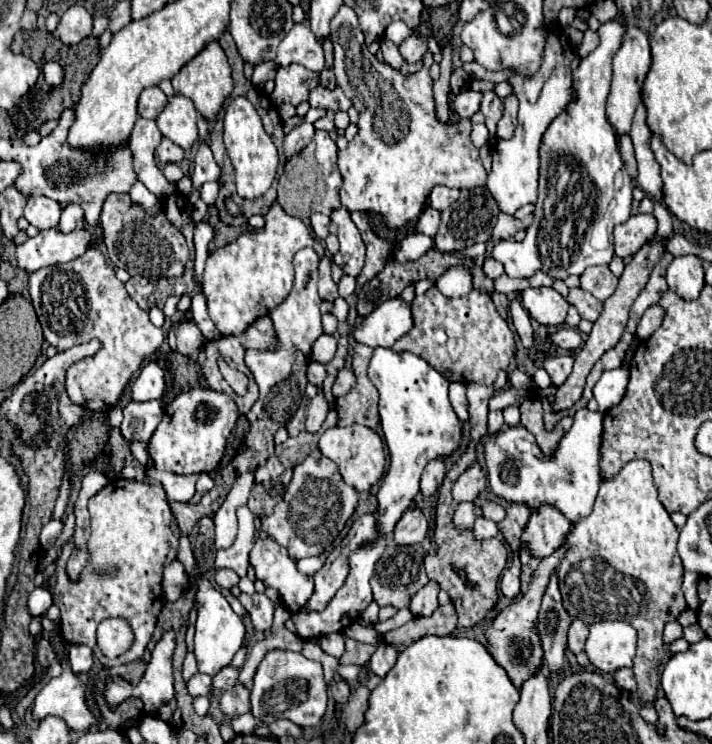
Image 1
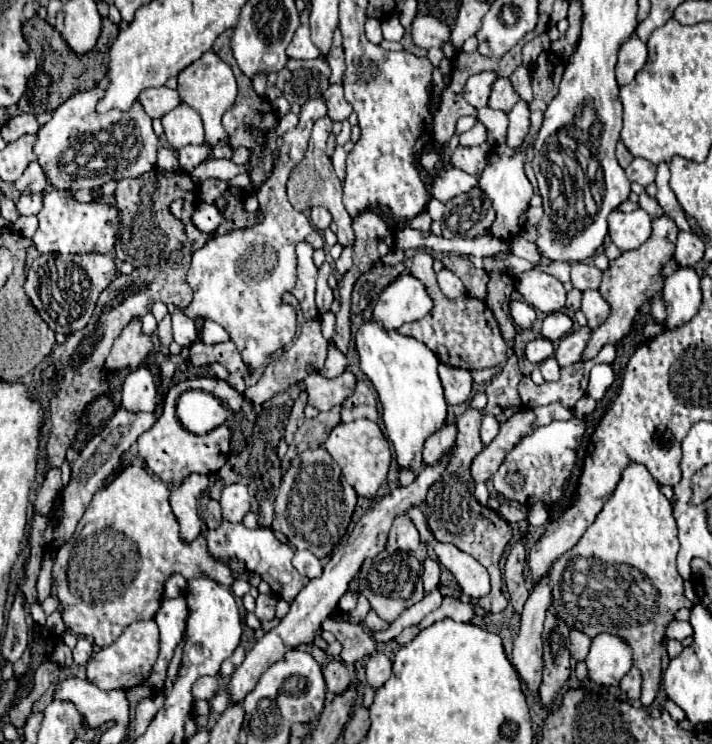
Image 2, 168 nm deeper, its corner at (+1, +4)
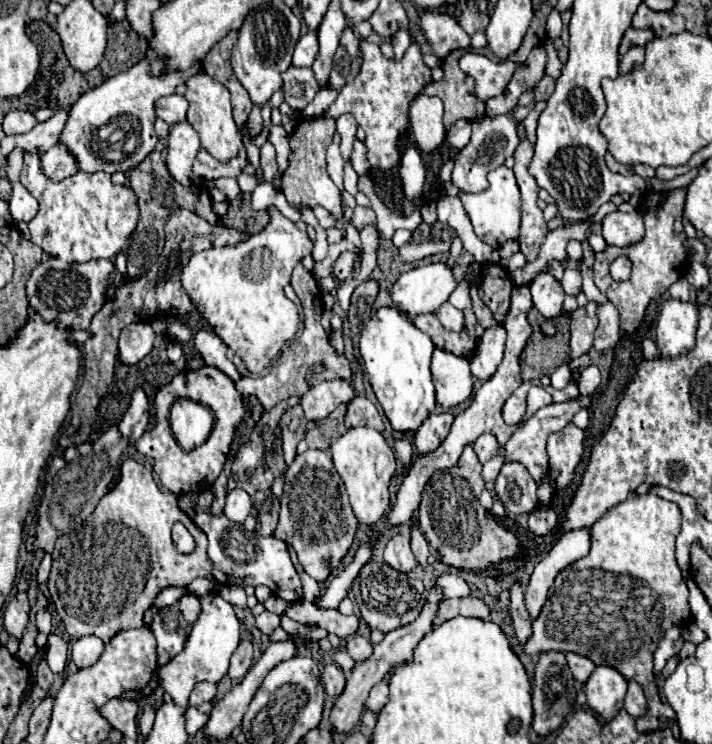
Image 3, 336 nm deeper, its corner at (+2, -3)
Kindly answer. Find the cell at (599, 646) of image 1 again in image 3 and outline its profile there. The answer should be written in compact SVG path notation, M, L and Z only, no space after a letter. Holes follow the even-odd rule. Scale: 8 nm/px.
M596 666L596 670L592 672L592 676L584 686L584 692L590 708L600 716L604 716L606 720L612 720L622 708L626 688L628 682L616 668Z

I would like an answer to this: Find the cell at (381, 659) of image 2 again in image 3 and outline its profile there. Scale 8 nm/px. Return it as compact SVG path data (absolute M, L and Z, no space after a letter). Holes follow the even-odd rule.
M382 680L382 682L378 682L378 684L370 690L370 696L368 696L368 700L366 700L366 706L368 706L370 710L378 712L378 710L386 704L386 700L388 700L388 680Z

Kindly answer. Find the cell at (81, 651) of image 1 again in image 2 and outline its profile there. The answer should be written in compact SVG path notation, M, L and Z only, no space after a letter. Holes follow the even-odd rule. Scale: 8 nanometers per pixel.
M79 637L77 645L75 645L75 649L73 649L73 661L75 661L77 665L85 665L85 663L89 661L91 653L93 653L93 645L91 645L85 637Z

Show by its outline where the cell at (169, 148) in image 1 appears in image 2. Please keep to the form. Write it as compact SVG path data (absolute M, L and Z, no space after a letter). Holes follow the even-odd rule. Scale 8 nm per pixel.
M189 145L189 147L183 147L183 149L177 151L179 167L189 173L189 171L193 171L199 163L211 159L211 157L213 157L211 153L213 153L213 151L211 151L209 145L195 145L195 147Z

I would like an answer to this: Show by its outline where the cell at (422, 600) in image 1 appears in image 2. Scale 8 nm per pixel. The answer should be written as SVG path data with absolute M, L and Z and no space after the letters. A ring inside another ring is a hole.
M427 557L423 561L423 587L425 587L425 593L435 589L437 585L439 585L439 563Z

